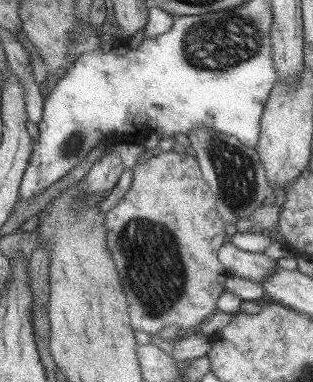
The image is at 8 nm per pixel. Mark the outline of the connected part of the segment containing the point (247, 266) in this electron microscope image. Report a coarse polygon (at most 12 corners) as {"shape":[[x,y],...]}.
{"shape":[[230,241],[216,250],[226,273],[262,282],[277,270],[263,253],[246,252]]}

